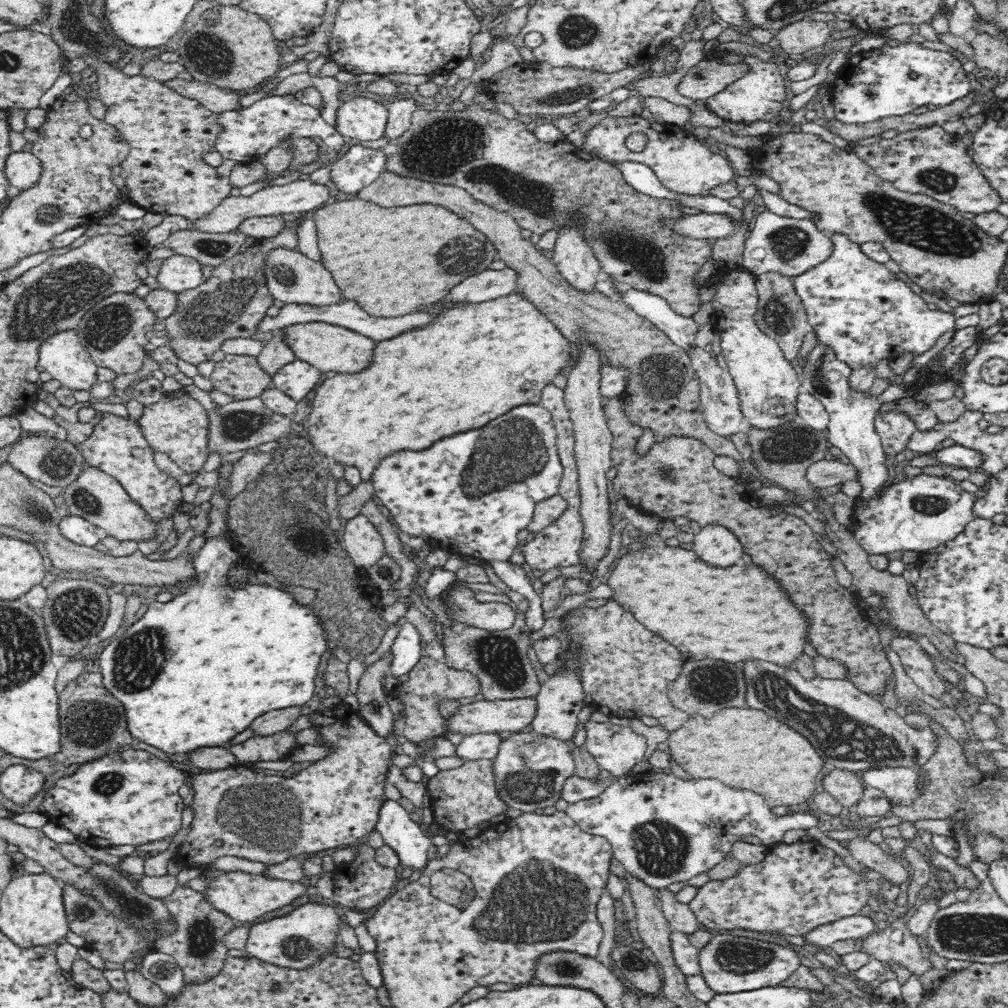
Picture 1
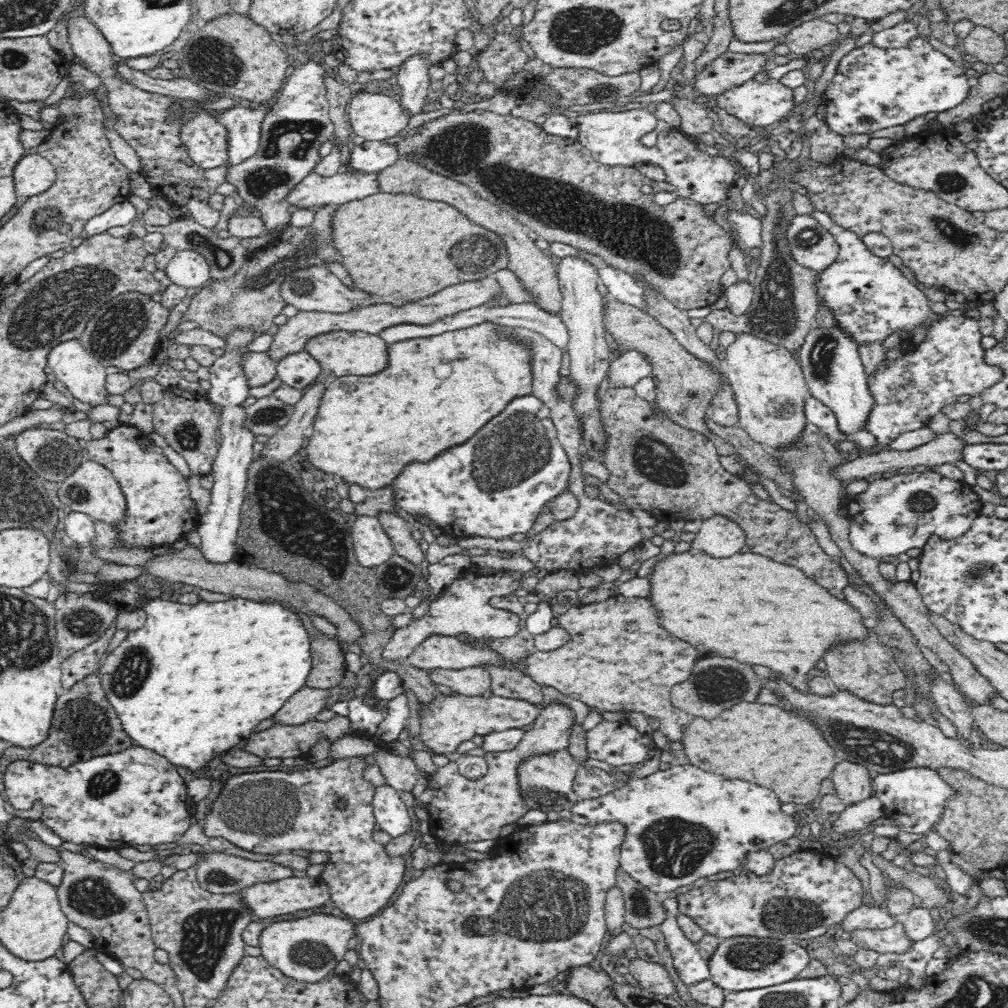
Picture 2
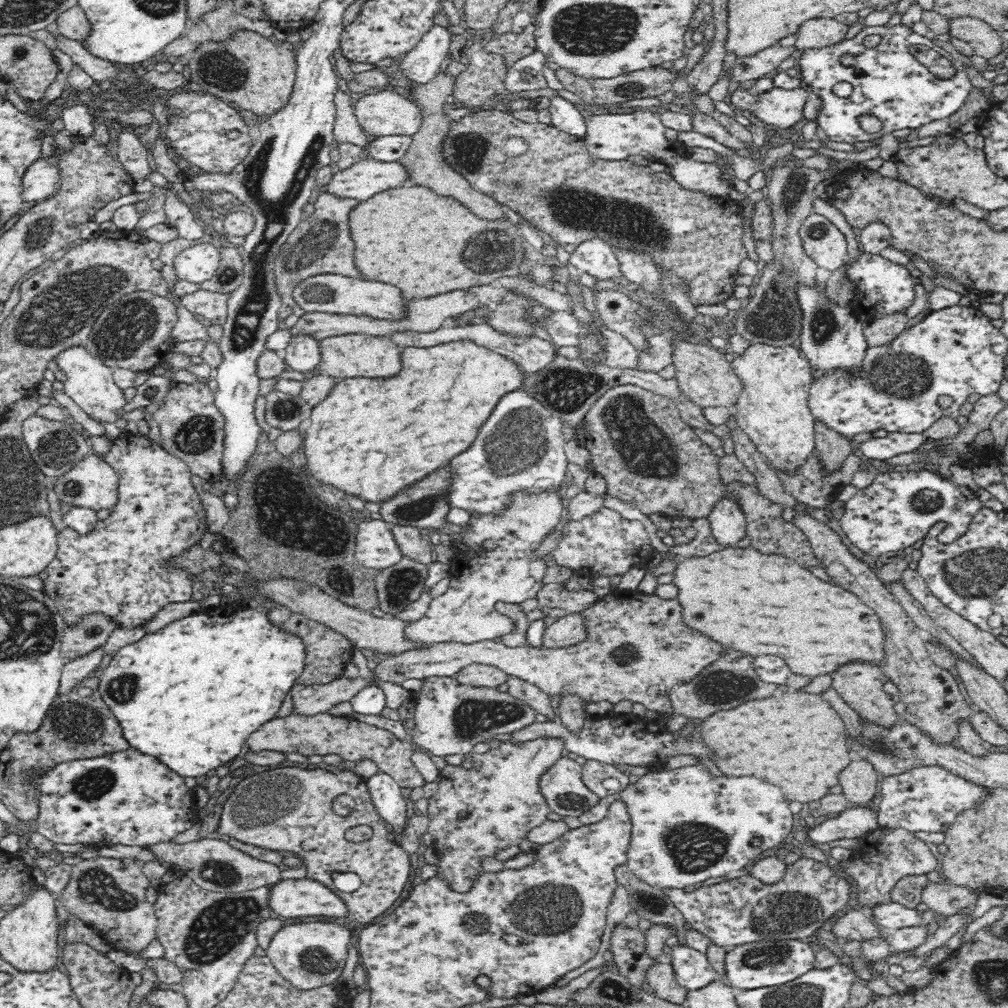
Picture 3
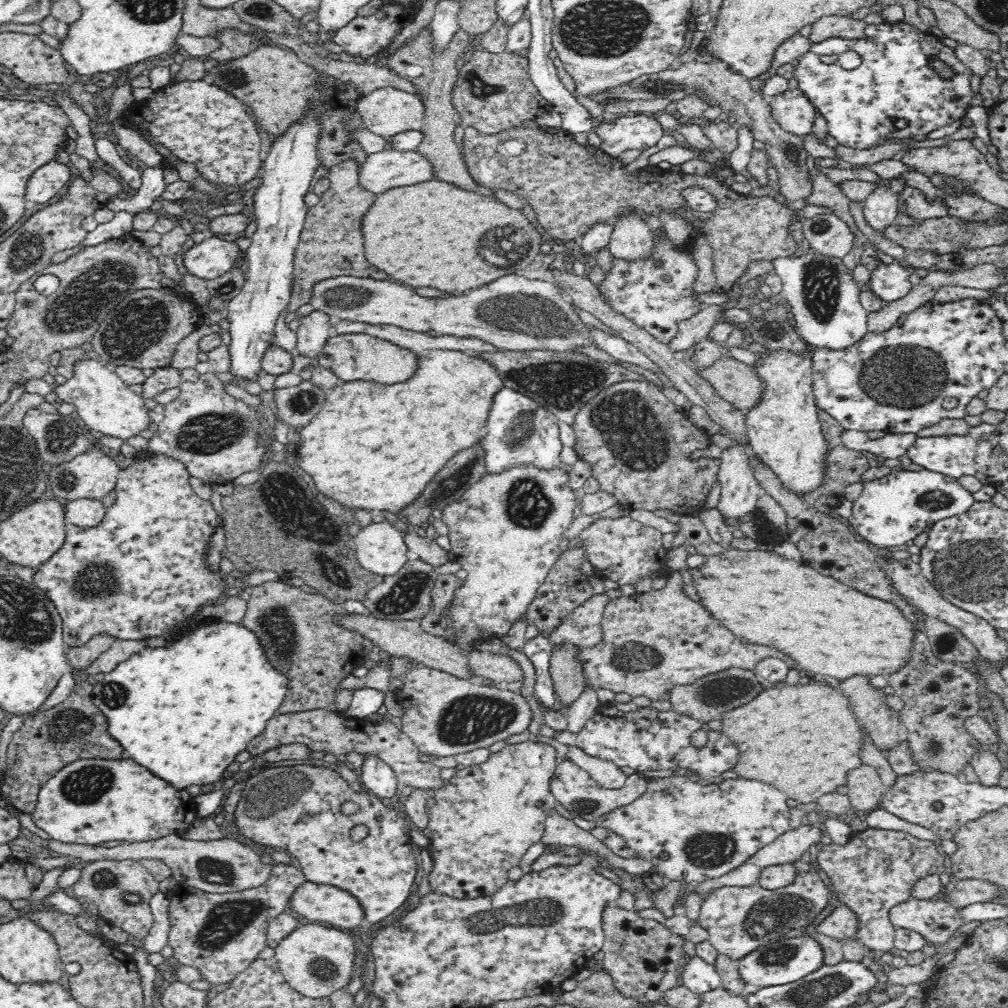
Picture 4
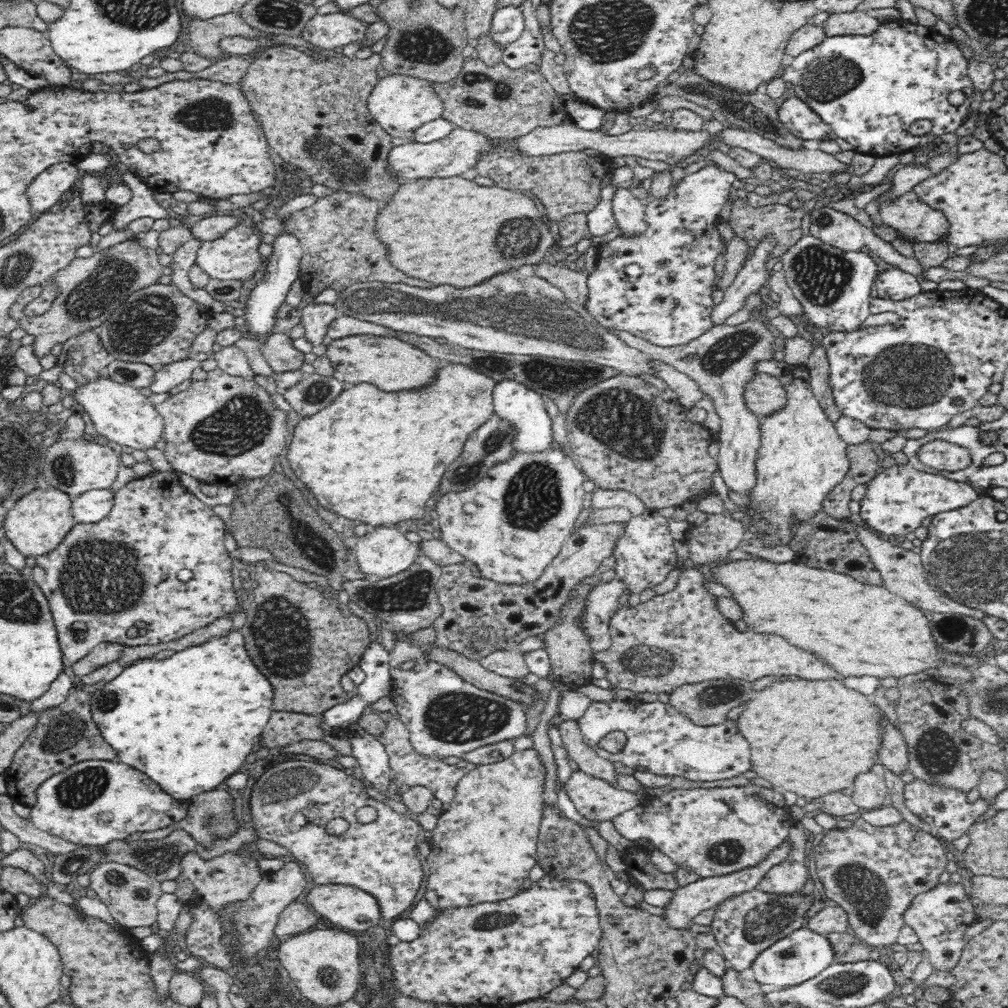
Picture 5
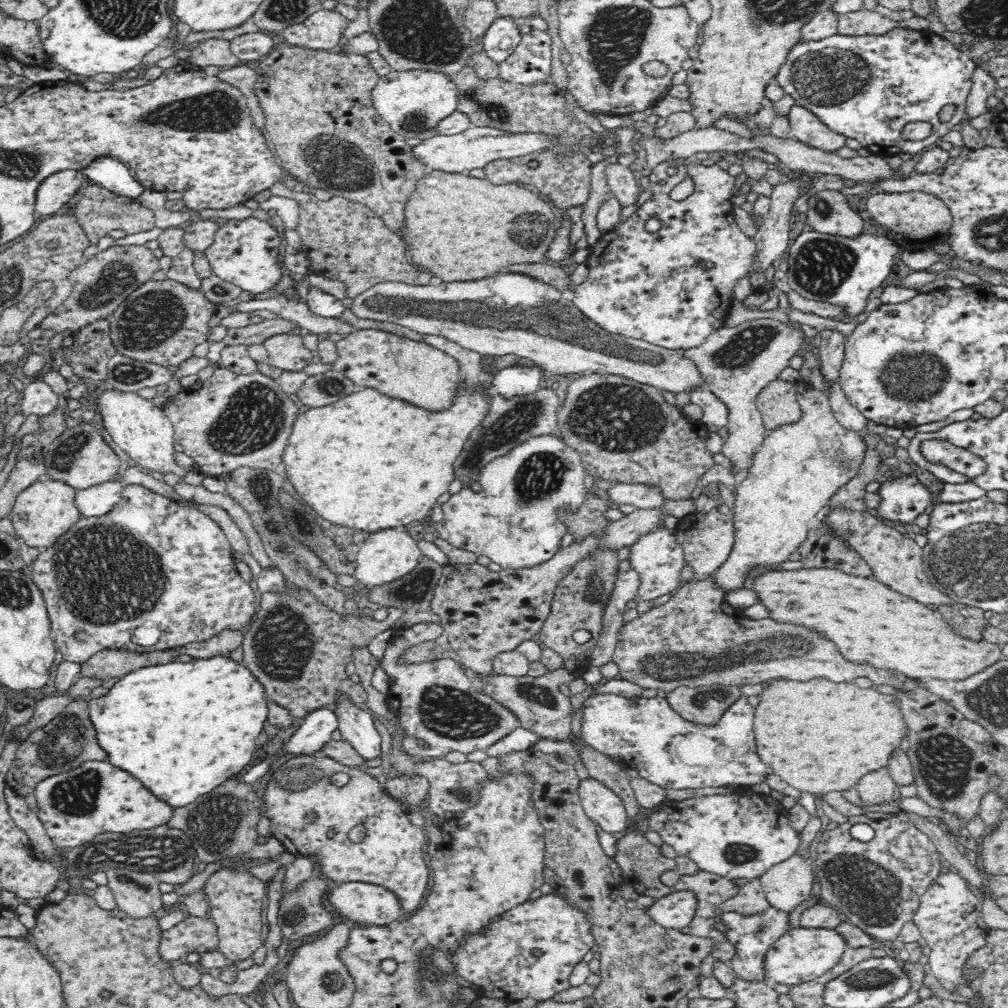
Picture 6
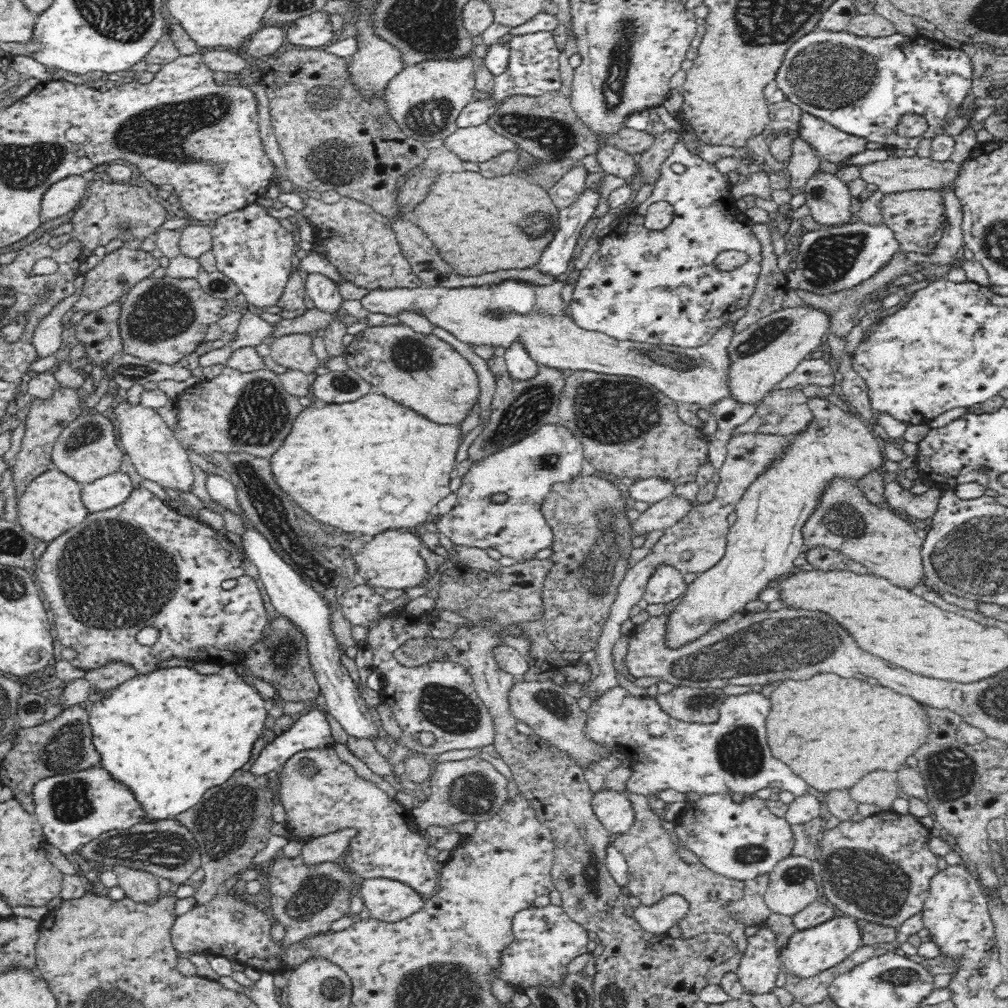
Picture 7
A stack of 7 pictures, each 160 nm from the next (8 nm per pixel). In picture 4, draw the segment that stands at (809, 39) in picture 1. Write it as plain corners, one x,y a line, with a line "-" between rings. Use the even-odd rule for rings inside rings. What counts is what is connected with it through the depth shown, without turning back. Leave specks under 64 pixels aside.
827,16
812,24
809,35
812,42
822,42
827,38
864,38
868,24
863,20
854,20
850,16

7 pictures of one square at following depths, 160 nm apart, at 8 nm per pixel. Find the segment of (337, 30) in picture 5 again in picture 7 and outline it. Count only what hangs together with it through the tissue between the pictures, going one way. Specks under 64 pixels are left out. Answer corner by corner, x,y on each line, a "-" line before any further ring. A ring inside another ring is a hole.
323,11
287,24
286,32
290,44
306,49
322,48
331,42
334,35
328,13

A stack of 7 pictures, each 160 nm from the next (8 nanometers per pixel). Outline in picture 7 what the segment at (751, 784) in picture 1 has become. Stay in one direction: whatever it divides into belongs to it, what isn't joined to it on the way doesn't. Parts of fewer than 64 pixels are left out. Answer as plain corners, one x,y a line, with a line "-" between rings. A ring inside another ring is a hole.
816,674
810,680
784,680
770,694
774,704
768,716
768,744
776,758
788,762
809,786
828,793
836,789
849,790
864,775
875,770
896,773
906,758
928,742
932,734
932,719
926,707
914,698
902,696
880,684
868,684
856,678
842,678
838,674

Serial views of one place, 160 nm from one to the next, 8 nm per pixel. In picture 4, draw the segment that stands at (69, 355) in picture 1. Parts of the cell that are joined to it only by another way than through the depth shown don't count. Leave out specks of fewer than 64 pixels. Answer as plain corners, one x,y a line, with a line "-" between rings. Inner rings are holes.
96,359
78,362
74,376
55,388
52,386
56,383
55,378
47,372
41,379
52,387
62,402
74,404
77,413
91,430
125,441
144,434
152,424
142,394
135,394
115,372
107,369

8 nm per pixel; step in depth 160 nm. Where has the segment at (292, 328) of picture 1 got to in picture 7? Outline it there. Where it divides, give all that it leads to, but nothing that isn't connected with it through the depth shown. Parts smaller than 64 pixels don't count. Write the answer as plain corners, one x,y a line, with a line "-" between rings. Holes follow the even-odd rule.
402,322
369,326
356,333
343,356
349,369
378,387
380,394
416,410
435,424
460,426
480,398
476,370
452,344
436,334
420,334

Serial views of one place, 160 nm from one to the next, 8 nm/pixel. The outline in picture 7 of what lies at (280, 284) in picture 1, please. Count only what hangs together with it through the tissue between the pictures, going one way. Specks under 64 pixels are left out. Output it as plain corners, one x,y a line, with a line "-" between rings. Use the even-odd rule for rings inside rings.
555,280
546,286
534,286
526,282
502,282
498,286
478,288
440,288
420,286
414,289
374,289
360,299
361,305
370,313
384,313
397,316
398,311
411,310
426,315
433,326
444,328
458,340
466,344
490,344
494,348
506,348
512,341
520,339
528,349
530,357
538,364
550,366
560,371
588,370
602,374
635,376
654,385
665,397
677,403
698,404
710,415
708,422
701,429
708,438
718,429
714,419
714,406
724,398
732,397
730,390
732,359
728,346
733,334
730,325
725,325
704,345
695,349
683,349
677,346
653,345
648,343
619,341
601,332
581,329
566,311
566,303
560,297
563,283

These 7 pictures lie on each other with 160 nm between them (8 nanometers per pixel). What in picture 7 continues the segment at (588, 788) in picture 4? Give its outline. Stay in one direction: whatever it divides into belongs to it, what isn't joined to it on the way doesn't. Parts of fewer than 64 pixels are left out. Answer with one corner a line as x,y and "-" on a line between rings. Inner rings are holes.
606,788
594,793
592,809
608,831
616,835
627,833
634,824
636,815
628,794

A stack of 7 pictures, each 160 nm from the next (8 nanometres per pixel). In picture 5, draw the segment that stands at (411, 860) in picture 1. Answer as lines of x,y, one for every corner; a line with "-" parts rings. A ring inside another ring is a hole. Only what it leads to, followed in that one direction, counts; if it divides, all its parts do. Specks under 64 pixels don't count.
358,720
350,723
344,733
352,746
352,754
357,759
365,782
385,793
393,778
383,742
368,733

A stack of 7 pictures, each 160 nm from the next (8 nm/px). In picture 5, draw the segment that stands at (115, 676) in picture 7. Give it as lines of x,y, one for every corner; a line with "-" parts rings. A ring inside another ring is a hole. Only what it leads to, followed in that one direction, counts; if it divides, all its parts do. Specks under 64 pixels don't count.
100,643
88,656
81,658
68,666
70,672
78,676
86,676
94,670
102,668
102,666
111,665
112,662
120,661
124,656
124,645
114,643

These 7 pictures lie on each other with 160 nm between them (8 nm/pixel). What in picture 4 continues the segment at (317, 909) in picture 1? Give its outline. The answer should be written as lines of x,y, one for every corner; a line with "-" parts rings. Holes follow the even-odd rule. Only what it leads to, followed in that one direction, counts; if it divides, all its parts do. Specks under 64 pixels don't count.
315,922
296,928
275,948
275,958
286,982
313,999
328,998
336,990
346,989
354,974
356,953
353,936
344,930
324,927

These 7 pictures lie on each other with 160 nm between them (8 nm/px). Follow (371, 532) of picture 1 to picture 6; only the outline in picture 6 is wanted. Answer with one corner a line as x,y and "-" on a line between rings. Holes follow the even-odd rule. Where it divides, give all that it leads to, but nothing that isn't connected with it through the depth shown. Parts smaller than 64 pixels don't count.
401,528
379,530
360,544
358,556
355,561
355,574
358,583
366,591
372,591
378,586
385,586
400,580
403,576
411,574
418,566
422,553
417,540
412,538
409,531

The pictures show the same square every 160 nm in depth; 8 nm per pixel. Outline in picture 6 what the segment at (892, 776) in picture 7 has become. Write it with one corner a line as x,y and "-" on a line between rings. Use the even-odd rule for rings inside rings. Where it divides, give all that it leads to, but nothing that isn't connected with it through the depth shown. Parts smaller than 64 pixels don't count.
887,768
865,774
853,787
863,804
869,806
892,800
898,788

